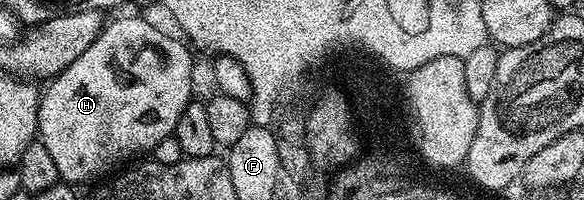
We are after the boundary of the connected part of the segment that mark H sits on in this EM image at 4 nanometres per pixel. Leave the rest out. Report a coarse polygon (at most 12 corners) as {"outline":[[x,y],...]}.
{"outline":[[109,21],[43,87],[38,141],[95,183],[175,135],[193,51]]}

